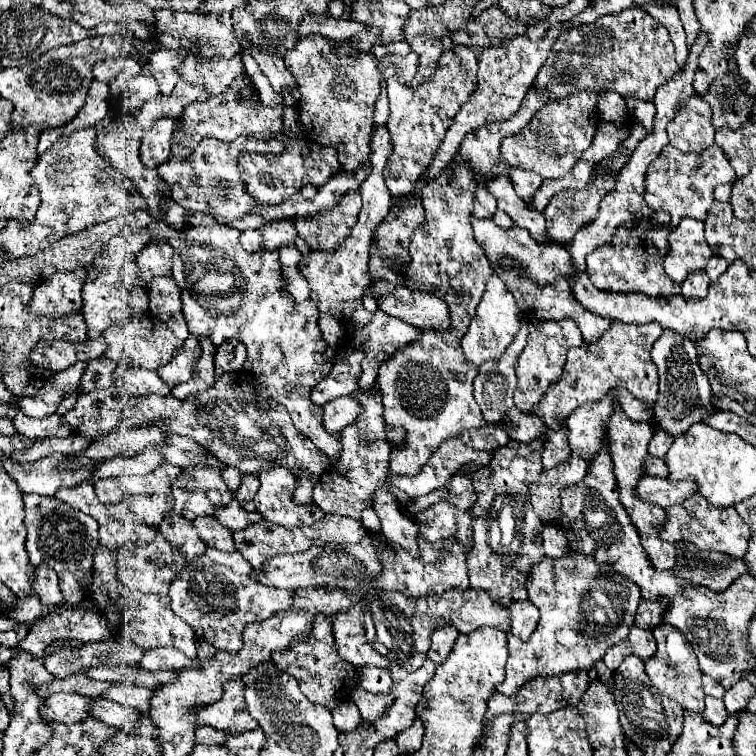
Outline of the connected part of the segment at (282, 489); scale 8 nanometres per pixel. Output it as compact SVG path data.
M273 467L259 471L261 487L253 499L257 511L263 519L281 525L285 529L293 527L311 527L317 521L325 519L325 511L315 505L297 505L293 493L297 487L297 477L283 467Z

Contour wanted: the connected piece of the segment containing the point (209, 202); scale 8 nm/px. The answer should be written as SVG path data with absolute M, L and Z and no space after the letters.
M239 137L233 143L223 143L217 139L203 139L195 151L187 159L167 159L157 167L159 179L163 179L169 189L171 197L191 209L201 211L205 215L211 215L217 223L229 225L235 219L241 219L243 215L251 213L255 207L259 207L257 199L247 195L245 183L239 177L239 157L243 153L251 153L253 147L249 147L247 137Z

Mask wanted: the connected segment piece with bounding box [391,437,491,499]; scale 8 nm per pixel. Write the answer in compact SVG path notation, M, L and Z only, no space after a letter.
M451 437L439 445L439 449L431 455L427 465L423 465L423 471L419 471L419 475L413 475L411 479L399 477L391 483L395 483L403 493L417 499L435 489L441 489L451 479L451 475L463 473L465 465L487 465L489 461L491 455L487 451L471 451L463 445L459 437Z

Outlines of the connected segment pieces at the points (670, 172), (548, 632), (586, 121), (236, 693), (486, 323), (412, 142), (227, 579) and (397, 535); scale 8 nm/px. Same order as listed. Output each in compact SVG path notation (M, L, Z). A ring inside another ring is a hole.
M665 145L659 157L647 169L643 199L653 213L669 213L673 227L679 225L685 217L703 221L713 203L713 189L719 183L733 183L735 179L735 171L729 167L729 161L719 145L711 145L699 153L683 153L671 145Z
M565 553L559 559L545 557L527 579L529 601L539 609L539 623L527 641L509 637L509 659L505 665L505 683L495 693L515 695L525 683L537 677L555 677L561 673L591 669L605 651L629 635L637 605L639 589L613 571L599 567L591 555Z
M583 91L579 95L569 95L567 99L543 105L523 131L503 139L501 157L511 167L539 173L543 179L561 179L575 167L581 153L591 145L599 121L595 115L595 99L595 93Z
M231 679L227 687L223 687L223 697L207 707L201 707L197 711L197 723L199 725L211 725L215 729L227 731L227 733L245 733L251 729L257 729L259 723L249 717L247 709L243 707L243 681Z
M493 275L487 281L487 287L485 287L483 299L477 307L477 313L471 319L469 329L461 339L465 359L471 361L473 365L483 365L485 361L499 359L505 353L505 349L511 345L515 333L519 331L519 315L521 315L521 309L517 307L513 295L507 291L507 287L499 279L499 275Z
M453 45L451 51L443 53L435 75L415 89L397 83L397 77L387 79L387 93L391 105L387 131L391 135L393 151L385 165L385 185L391 195L407 195L407 191L411 191L411 183L415 183L415 179L419 179L419 175L427 169L445 137L447 127L451 125L451 119L469 99L475 87L477 53L467 45Z
M211 559L191 561L169 587L171 609L177 617L187 621L199 639L211 643L219 651L237 653L243 647L243 629L247 623L265 621L277 611L285 611L295 593L287 589L267 587L247 575L235 575L229 567L217 565Z
M383 487L383 491L379 491L379 495L375 495L375 513L381 519L381 533L385 535L385 539L389 539L391 543L403 547L411 557L419 557L419 533L415 523L405 517L399 509L399 501L387 491L387 487Z

